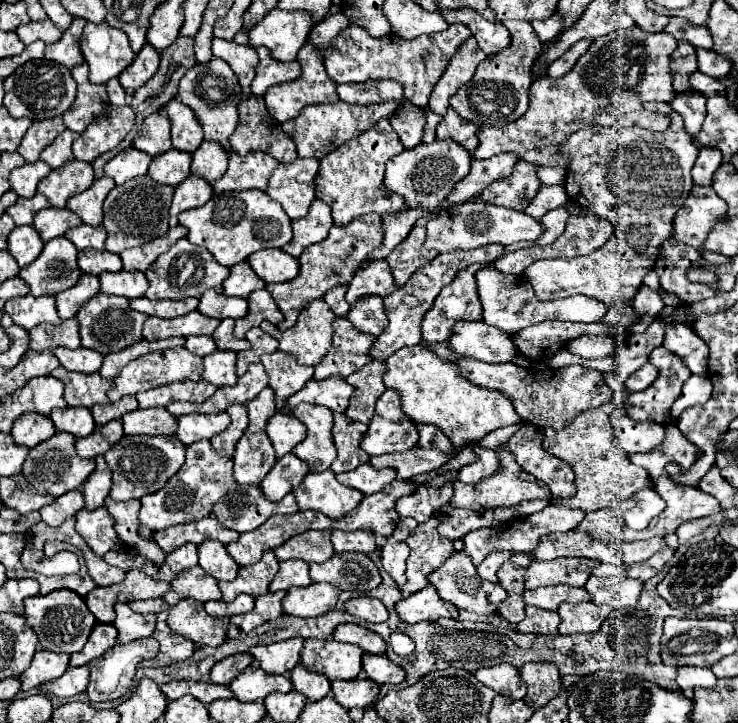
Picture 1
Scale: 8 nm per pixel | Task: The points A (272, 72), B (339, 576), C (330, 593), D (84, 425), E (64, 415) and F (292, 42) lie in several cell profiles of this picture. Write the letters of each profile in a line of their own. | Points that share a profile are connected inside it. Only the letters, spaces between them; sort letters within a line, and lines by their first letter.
A
B
C
D E
F

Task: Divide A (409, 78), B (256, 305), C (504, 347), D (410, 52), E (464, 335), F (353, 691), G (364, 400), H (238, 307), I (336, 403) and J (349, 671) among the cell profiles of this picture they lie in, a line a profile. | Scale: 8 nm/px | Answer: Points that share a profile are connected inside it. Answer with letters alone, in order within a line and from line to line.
A D
B
C E
F
G
H
I
J

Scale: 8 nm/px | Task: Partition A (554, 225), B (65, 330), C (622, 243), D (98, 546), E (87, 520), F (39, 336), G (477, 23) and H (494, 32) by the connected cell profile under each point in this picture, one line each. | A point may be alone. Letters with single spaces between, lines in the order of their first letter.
A
B F
C
D E
G H

